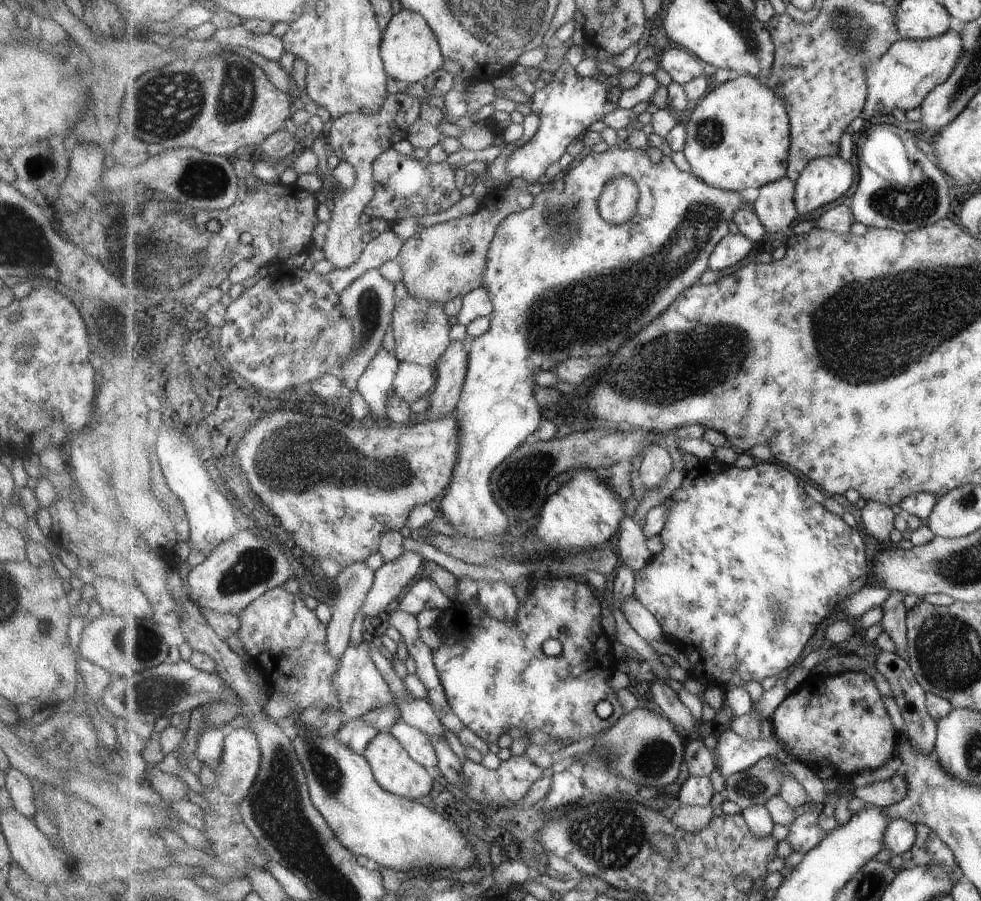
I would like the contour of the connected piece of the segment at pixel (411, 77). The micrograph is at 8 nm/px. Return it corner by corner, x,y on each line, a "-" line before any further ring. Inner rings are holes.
407,9
394,14
385,28
382,38
382,57
387,74
400,85
423,81
441,69
445,62
439,39
435,36
430,22
427,22
421,14

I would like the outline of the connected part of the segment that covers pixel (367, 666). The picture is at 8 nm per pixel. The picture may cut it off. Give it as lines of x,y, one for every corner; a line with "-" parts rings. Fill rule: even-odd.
363,638
359,643
350,643
345,650
344,658
342,659
341,668
337,670
337,674
333,676
333,684
337,694
341,696
339,700
343,702
341,710
345,718
357,719
365,716
372,710
377,710
381,706
389,706
396,701
396,696
393,694
387,680
383,678
383,674
377,664
371,658
369,652
369,641

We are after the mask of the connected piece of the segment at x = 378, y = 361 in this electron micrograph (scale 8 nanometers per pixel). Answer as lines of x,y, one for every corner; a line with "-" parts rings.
383,346
375,360
371,362
371,366
367,368
367,372
363,374
363,378
359,380
357,391
369,402
372,413
379,422
385,422
388,418
387,404
395,390
399,362
396,353
391,354

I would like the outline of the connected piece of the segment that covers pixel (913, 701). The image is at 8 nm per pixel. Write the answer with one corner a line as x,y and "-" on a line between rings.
885,652
881,653
876,662
879,672
889,680
891,684
891,690
893,693
893,698
896,704
899,706
904,719
904,731
909,738
909,742
913,744
913,748
917,752
927,752
927,754
934,754
936,749
936,740
938,737
937,723
933,720
933,715
928,711
927,706
927,692
917,682
917,677
913,672
911,666
909,666
909,661
901,658
895,652

